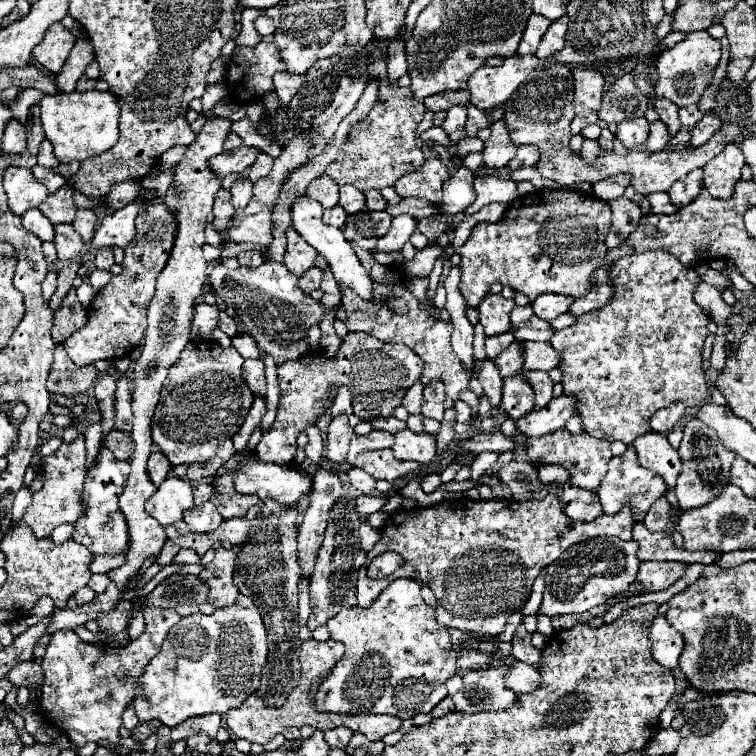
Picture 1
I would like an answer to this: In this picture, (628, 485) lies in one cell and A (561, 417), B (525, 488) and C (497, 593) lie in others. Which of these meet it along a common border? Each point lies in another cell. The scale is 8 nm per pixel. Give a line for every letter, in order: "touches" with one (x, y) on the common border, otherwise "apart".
A: apart
B: apart
C: touches (621, 508)

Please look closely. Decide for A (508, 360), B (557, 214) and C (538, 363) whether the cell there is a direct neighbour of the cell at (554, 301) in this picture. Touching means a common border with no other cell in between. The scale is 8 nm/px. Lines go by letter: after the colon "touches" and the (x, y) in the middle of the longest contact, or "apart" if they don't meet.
A: apart
B: touches (555, 293)
C: apart

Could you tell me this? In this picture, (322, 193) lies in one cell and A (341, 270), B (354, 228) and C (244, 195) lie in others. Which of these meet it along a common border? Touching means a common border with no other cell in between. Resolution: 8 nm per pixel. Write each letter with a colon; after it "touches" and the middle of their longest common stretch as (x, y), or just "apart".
A: touches (315, 200)
B: apart
C: apart

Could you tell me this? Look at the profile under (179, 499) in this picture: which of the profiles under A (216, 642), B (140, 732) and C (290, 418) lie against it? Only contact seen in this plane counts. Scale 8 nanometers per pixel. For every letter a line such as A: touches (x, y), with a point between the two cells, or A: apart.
A: apart
B: apart
C: apart

